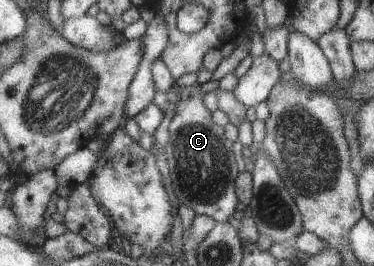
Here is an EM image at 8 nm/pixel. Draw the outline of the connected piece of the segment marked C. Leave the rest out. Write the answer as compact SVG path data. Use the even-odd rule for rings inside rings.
M200 84L192 86L174 85L182 93L178 101L178 113L169 127L170 141L166 146L171 163L172 187L180 204L190 206L197 215L215 218L220 223L231 223L236 227L233 214L237 211L239 199L236 193L236 178L239 174L232 144L224 134L223 126L214 123L212 113L204 105L206 92L200 91Z

